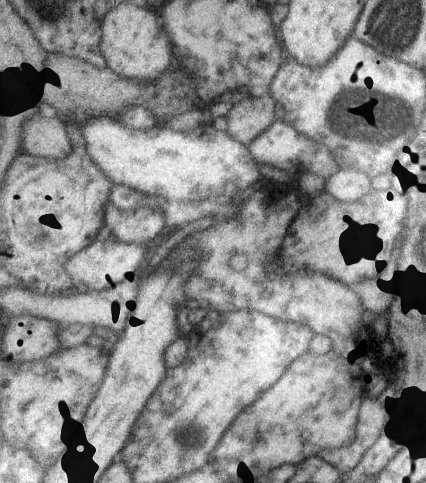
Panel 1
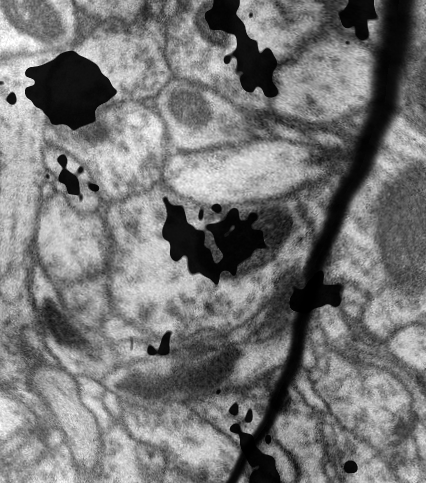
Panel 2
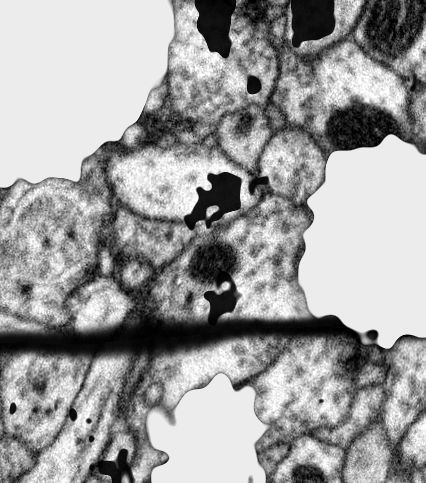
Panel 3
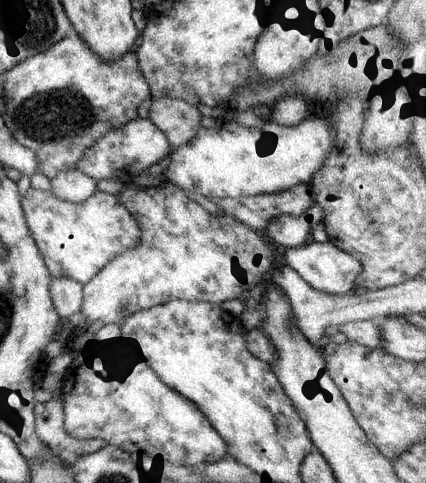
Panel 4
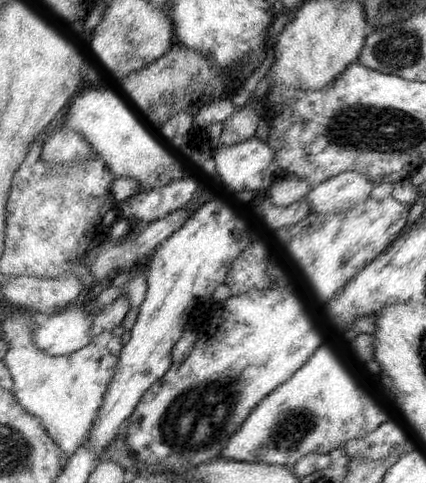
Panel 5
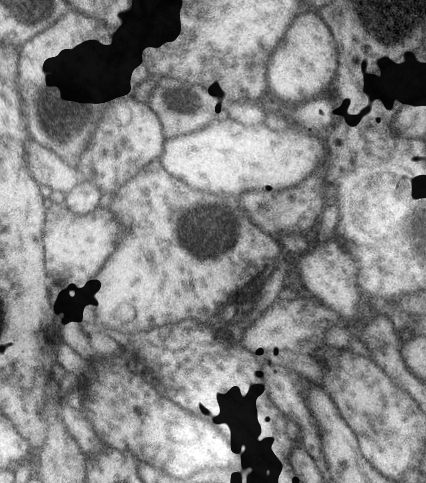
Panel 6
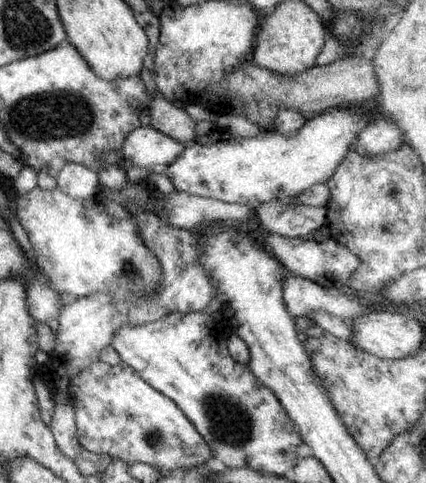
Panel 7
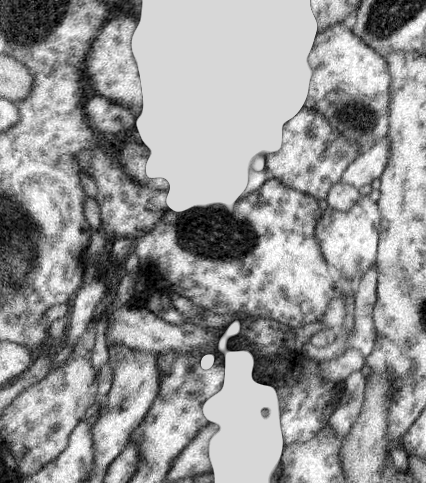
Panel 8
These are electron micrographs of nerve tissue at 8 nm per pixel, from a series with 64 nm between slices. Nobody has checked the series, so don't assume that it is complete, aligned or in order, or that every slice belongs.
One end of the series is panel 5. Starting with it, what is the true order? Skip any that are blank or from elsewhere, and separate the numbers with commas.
5, 7, 1, 4, 3, 6, 8, 2

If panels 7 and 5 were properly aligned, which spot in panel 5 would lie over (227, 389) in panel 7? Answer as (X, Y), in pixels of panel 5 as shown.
(194, 387)

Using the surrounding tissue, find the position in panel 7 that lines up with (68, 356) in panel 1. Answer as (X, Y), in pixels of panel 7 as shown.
(355, 353)

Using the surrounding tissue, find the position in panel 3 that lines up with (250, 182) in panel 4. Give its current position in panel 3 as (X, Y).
(172, 207)

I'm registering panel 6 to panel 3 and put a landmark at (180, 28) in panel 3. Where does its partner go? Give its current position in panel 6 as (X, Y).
(251, 6)

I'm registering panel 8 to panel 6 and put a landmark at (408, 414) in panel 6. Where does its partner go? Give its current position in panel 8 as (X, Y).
(23, 408)

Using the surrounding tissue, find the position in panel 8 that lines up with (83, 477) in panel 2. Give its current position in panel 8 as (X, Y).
(367, 481)

